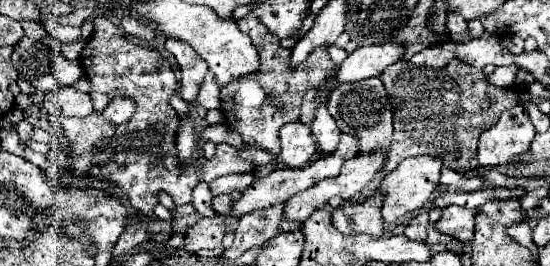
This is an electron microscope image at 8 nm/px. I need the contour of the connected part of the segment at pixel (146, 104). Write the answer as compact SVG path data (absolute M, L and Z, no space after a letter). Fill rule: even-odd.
M99 16L93 20L93 34L85 44L79 62L91 82L89 94L91 100L97 100L97 108L85 118L59 116L59 128L69 140L69 162L63 166L63 170L69 170L75 176L107 180L119 186L127 194L139 218L151 216L155 220L153 208L159 204L159 192L167 192L175 204L191 204L193 188L200 183L200 176L196 174L198 169L202 171L204 182L228 174L255 172L255 164L251 160L239 158L239 152L223 142L217 144L216 153L210 160L190 161L183 175L175 146L179 118L169 104L169 98L177 88L175 72L157 50L131 44L127 34L121 32L121 28L109 18ZM117 96L131 98L135 102L133 116L123 124L111 124L103 118L103 110L111 98Z

